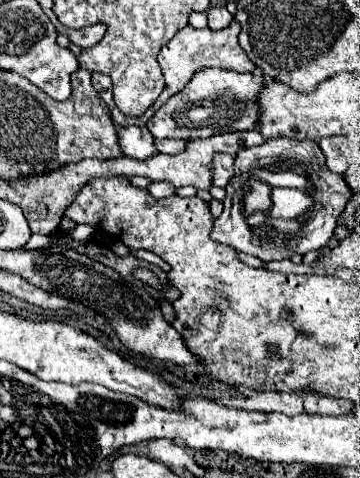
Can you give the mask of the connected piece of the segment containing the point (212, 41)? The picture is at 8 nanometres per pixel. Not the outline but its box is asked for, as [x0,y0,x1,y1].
[110,19,256,127]

